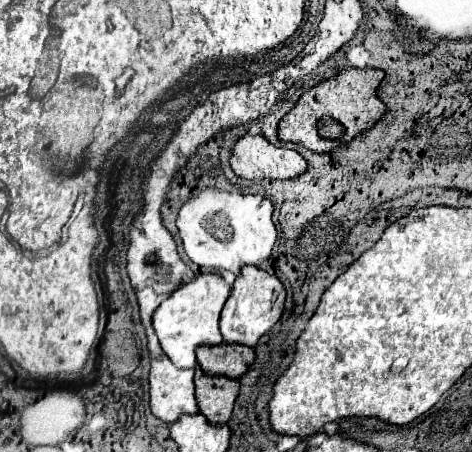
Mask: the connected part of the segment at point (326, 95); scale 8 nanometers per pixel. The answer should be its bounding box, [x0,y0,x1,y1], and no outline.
[278,69,386,153]

